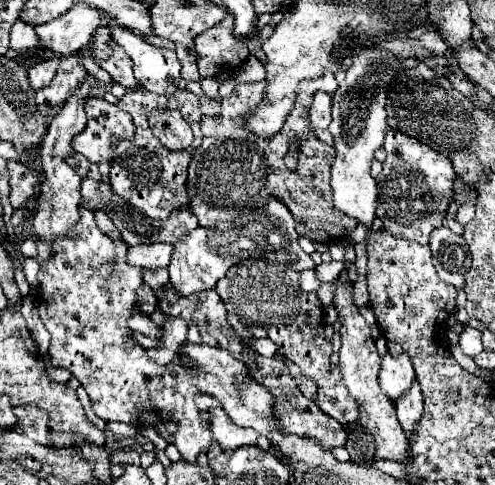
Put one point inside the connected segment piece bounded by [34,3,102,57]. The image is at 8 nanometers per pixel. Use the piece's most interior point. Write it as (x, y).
(66, 35)

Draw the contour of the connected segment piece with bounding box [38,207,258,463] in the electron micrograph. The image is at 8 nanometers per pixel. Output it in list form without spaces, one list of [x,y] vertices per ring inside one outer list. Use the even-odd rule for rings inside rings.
[[[81,209],[80,221],[76,227],[70,231],[68,237],[58,241],[52,247],[52,254],[44,265],[40,265],[38,271],[38,281],[40,293],[38,293],[38,313],[42,317],[44,327],[52,335],[50,339],[50,357],[54,367],[64,367],[74,373],[74,377],[84,385],[92,411],[96,417],[104,421],[122,421],[128,425],[138,425],[138,427],[156,427],[160,435],[172,443],[182,453],[182,459],[194,463],[198,451],[210,447],[212,441],[218,441],[222,449],[238,449],[244,445],[256,445],[258,433],[252,429],[242,429],[232,423],[232,419],[226,415],[224,409],[214,409],[210,411],[210,429],[204,429],[200,425],[200,411],[194,403],[194,397],[198,395],[198,389],[192,383],[194,373],[186,367],[180,365],[180,361],[172,363],[170,367],[158,367],[152,359],[146,359],[144,347],[134,343],[130,337],[130,327],[128,319],[134,311],[138,311],[138,297],[136,289],[142,285],[142,269],[130,267],[126,263],[126,245],[124,243],[114,243],[110,237],[106,237],[96,221],[94,213],[88,209]],[[168,417],[178,419],[178,431],[176,435],[168,435],[164,421]]]

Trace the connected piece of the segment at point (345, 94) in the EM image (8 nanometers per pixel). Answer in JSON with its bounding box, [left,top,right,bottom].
[330,49,400,229]

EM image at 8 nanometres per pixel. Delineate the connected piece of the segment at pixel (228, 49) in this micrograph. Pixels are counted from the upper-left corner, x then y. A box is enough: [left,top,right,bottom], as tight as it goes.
[194,15,248,77]

